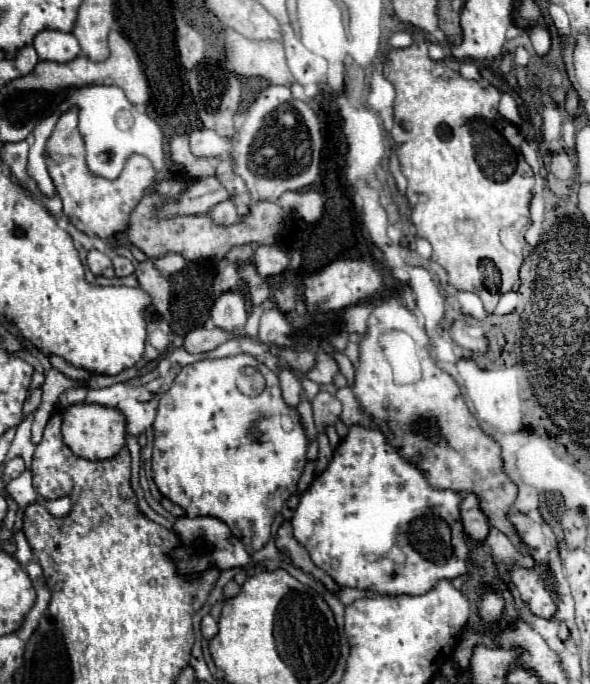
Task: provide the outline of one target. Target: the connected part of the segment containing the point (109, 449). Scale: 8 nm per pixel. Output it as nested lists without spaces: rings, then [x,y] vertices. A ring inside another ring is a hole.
[[[74,404],[62,410],[62,438],[66,446],[88,460],[102,460],[114,456],[124,446],[126,420],[114,408],[104,408],[98,404]]]

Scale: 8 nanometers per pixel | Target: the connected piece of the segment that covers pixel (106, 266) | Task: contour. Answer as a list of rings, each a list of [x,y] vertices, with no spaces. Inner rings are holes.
[[[90,250],[88,252],[88,268],[92,270],[94,276],[106,276],[106,278],[114,278],[114,268],[112,268],[112,260],[106,252],[98,252],[98,250]]]

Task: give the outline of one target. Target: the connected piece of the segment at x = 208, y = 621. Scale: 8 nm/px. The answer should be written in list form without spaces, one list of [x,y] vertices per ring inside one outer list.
[[[210,614],[204,616],[204,620],[202,620],[202,636],[206,640],[212,640],[216,634],[218,634],[218,622]]]

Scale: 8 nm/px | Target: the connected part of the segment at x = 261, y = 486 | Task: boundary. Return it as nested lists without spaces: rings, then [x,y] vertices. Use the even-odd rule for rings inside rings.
[[[238,354],[238,356],[230,356],[230,358],[220,358],[220,360],[202,360],[202,362],[194,362],[190,366],[184,366],[180,370],[180,374],[174,378],[172,386],[168,392],[162,394],[160,398],[160,404],[158,404],[158,428],[156,428],[156,420],[152,424],[154,428],[154,458],[152,458],[152,472],[154,472],[154,482],[158,486],[158,490],[170,498],[174,504],[178,504],[180,508],[184,508],[186,516],[190,518],[196,518],[196,516],[214,516],[222,522],[226,522],[226,526],[230,526],[232,534],[246,546],[248,554],[254,554],[258,552],[268,540],[270,540],[270,534],[272,534],[272,520],[274,516],[280,512],[282,504],[296,492],[296,484],[302,476],[302,470],[304,470],[304,464],[306,464],[306,450],[308,450],[308,440],[306,440],[306,432],[304,432],[304,426],[300,422],[300,414],[296,408],[290,408],[284,400],[282,400],[282,392],[280,392],[280,386],[278,386],[278,376],[268,370],[262,362],[258,362],[254,356],[248,356],[248,354]],[[244,366],[254,366],[262,372],[262,376],[266,378],[266,388],[262,394],[258,396],[244,396],[238,388],[236,388],[236,372]],[[238,394],[242,394],[242,430],[238,430]]]

